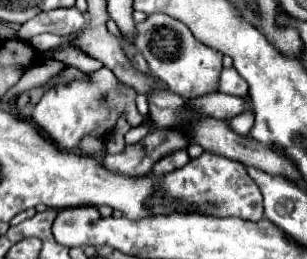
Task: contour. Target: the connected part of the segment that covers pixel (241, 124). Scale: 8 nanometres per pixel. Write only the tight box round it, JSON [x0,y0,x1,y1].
[230,110,254,136]

